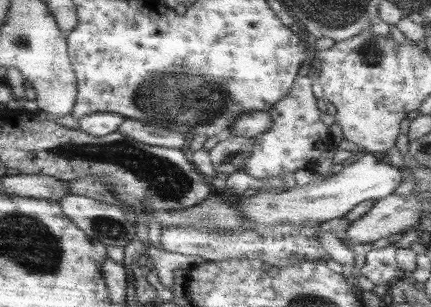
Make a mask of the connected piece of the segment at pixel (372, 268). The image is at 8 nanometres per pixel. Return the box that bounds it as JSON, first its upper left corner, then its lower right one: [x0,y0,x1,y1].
[359,246,399,286]

